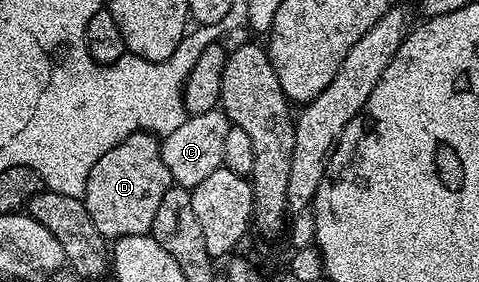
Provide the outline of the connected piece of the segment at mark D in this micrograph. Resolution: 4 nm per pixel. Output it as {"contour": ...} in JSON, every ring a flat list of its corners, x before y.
{"contour":[[131,134,122,140,94,168,90,168,90,180,86,180,86,192,84,193,84,207,86,212,94,220,94,228,102,232,105,240,115,240,125,238,126,236,138,236,139,234,148,234,154,224,154,216,158,212,158,204,162,204,162,196,166,196,168,189,174,185,170,176,170,168,162,160,160,151,161,139,154,134]]}

